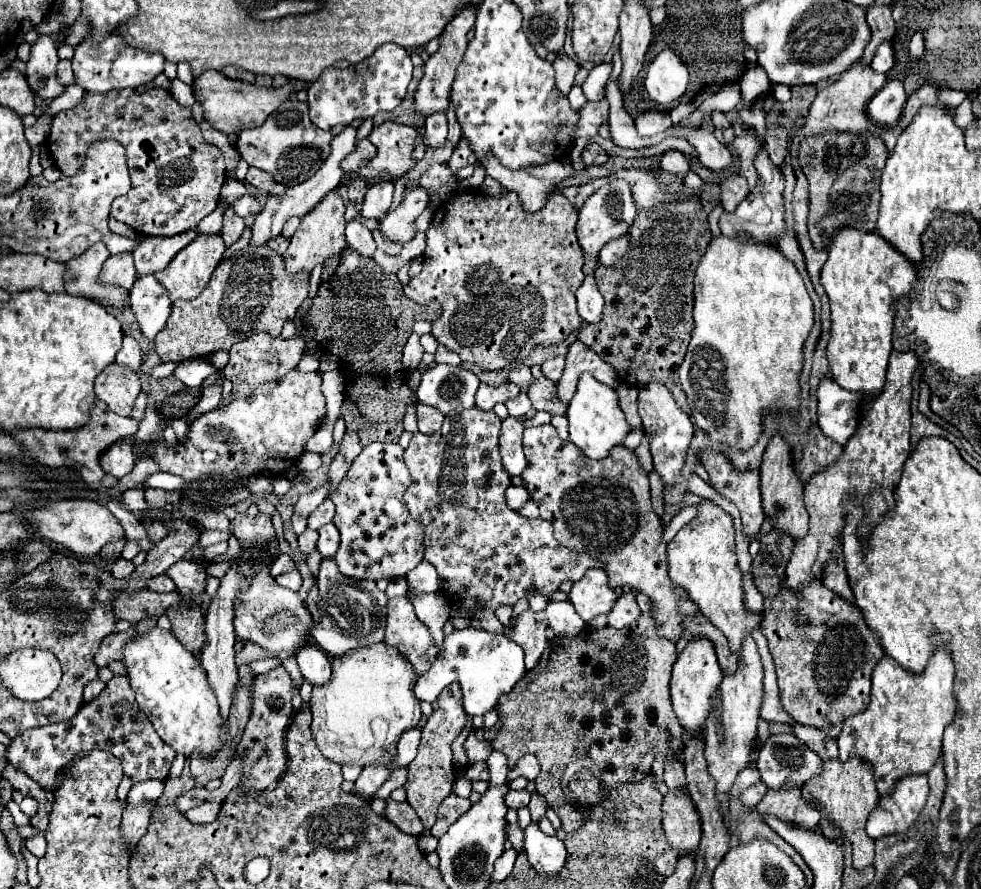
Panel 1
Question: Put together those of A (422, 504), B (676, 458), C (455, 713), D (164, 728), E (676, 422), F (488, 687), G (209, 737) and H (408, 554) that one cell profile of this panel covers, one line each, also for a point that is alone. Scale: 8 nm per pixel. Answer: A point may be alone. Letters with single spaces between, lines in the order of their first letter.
A
B E
C
D G
F
H

